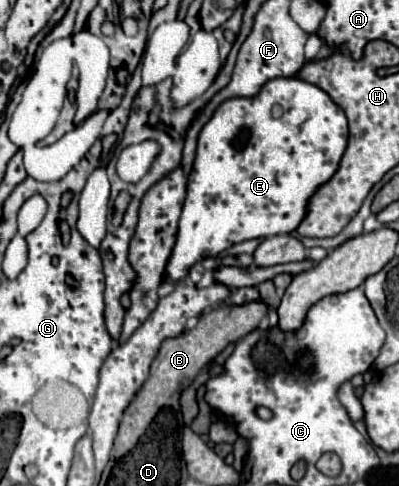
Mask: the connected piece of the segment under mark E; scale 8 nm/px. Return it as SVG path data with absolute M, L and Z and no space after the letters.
M275 78L253 98L223 102L199 134L197 156L179 220L179 236L165 268L165 280L177 282L185 278L195 262L217 256L237 242L293 232L305 218L305 206L313 190L335 174L347 148L347 138L349 130L343 110L327 92L301 78Z

